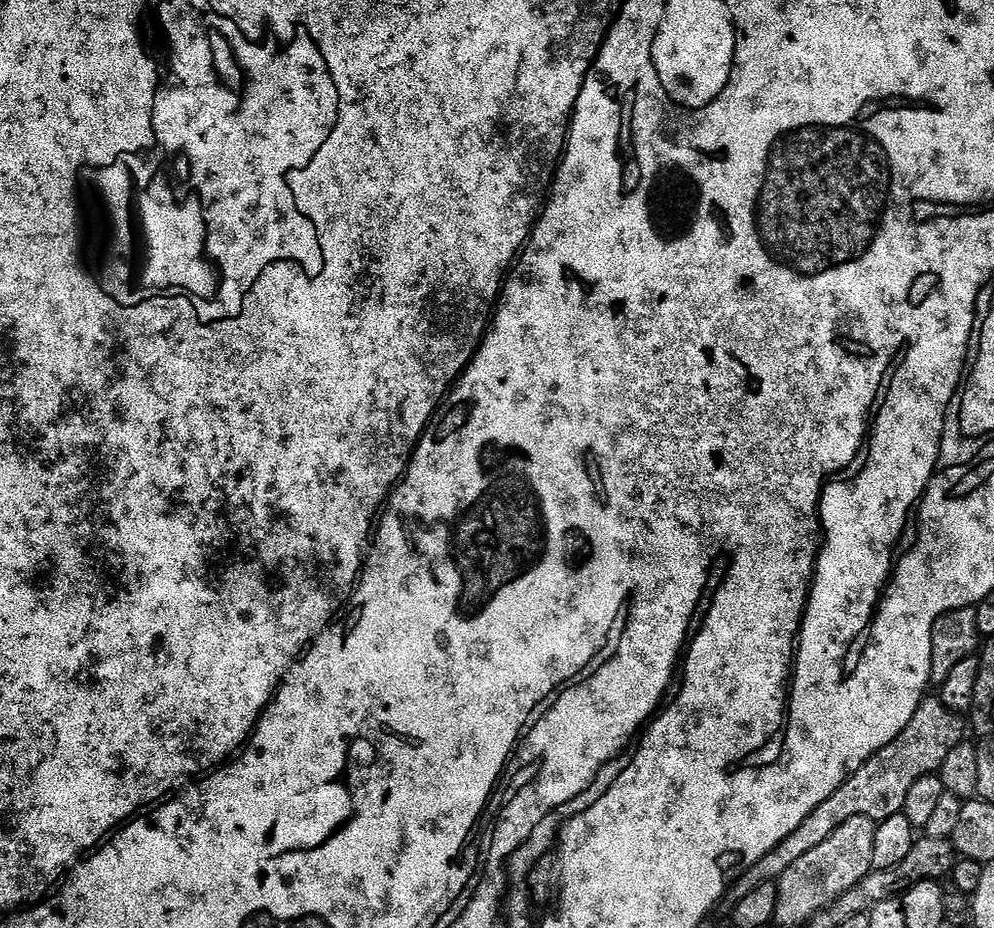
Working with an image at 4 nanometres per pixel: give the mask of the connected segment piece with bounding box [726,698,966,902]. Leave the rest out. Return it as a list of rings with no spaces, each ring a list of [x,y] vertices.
[[[926,698],[922,701],[918,710],[914,710],[914,718],[908,723],[906,730],[902,730],[902,734],[898,734],[894,742],[874,753],[842,787],[834,790],[834,794],[830,794],[830,798],[826,798],[822,806],[814,809],[806,822],[802,822],[802,826],[794,830],[794,834],[787,836],[781,844],[774,846],[774,850],[770,850],[770,854],[766,854],[766,858],[749,868],[729,887],[727,899],[732,902],[741,900],[758,885],[779,881],[780,876],[786,874],[786,870],[790,870],[790,866],[794,866],[798,858],[802,858],[802,854],[826,842],[826,838],[830,838],[830,834],[834,834],[834,830],[838,830],[842,822],[850,822],[850,818],[861,816],[879,822],[901,815],[906,806],[906,794],[912,789],[914,782],[918,782],[918,778],[923,776],[939,773],[950,750],[966,740],[966,724],[960,720],[963,720],[961,713],[950,711],[939,698]]]

